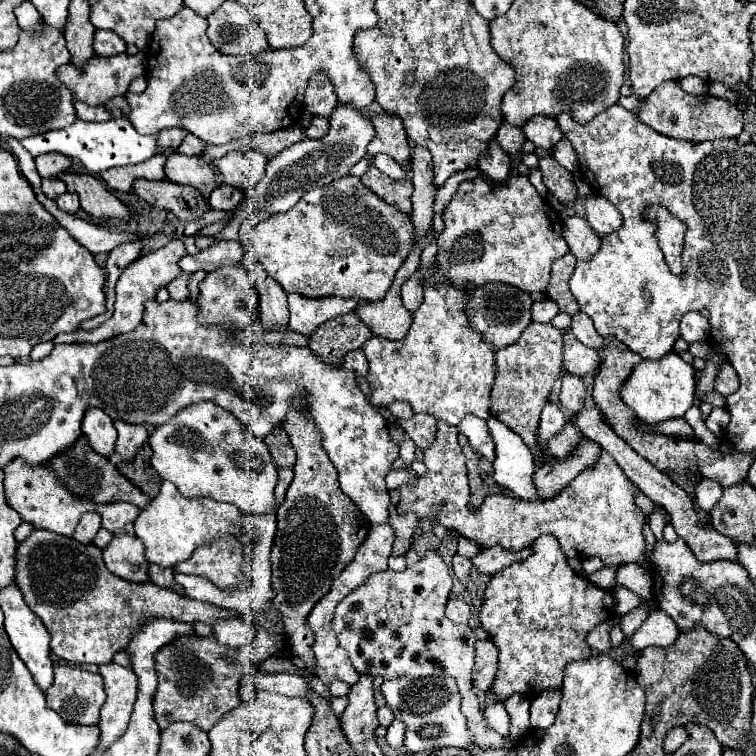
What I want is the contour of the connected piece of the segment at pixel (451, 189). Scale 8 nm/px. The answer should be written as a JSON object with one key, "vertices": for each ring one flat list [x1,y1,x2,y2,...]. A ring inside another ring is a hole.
{"vertices":[[465,170,465,172,455,172,439,190,437,190,437,194,435,194,435,202,433,202,433,212,443,212,445,210,445,206,449,204,449,200,451,200,451,196,457,192,457,186,463,182,463,180,467,180,467,178,471,178,471,176,477,176,479,174,479,170]]}

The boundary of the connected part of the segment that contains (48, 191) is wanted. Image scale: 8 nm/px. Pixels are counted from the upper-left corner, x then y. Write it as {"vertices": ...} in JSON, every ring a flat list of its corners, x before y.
{"vertices":[[43,178,41,190,43,190,43,194,45,194,47,198,55,200,59,194,67,192,67,186,65,186,65,182,59,180,59,178]]}

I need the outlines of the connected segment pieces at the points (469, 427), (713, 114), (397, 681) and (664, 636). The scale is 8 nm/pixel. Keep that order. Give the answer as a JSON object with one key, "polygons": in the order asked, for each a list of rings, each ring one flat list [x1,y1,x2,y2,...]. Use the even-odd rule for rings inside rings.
{"polygons":[[[469,414,467,418,463,418,463,422,461,422,457,428,459,428,461,434,465,434,465,436,469,438,469,444,471,444,479,454,483,454,487,460,493,462,493,458,495,458,495,452,493,452,495,444,493,444,493,440,491,440,491,436,487,434,485,420,475,418,475,416]],[[663,82,657,86,649,96,645,106,639,110,637,118,657,130,659,134,689,140,689,142,705,142,705,140,723,140,723,138,737,138,743,132,743,114,741,110,715,96,691,96,681,90,677,82]],[[423,676,423,678,393,678,385,680,381,694,387,706,393,710,395,718,405,722,405,748,409,754,423,750,439,750,445,746,471,748,467,720,461,714,461,694,455,678,451,676]],[[661,610,649,612,649,616,647,616,647,620,643,622,643,626,657,626,657,646,659,646,659,648,671,646,671,644,675,642,675,638,679,636,679,630,677,630,673,618,667,616,667,614,661,612]]]}

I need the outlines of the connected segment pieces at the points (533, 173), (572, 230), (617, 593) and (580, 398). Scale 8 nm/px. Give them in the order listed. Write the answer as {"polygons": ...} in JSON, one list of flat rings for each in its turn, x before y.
{"polygons":[[[539,168,531,169,529,174,529,180,534,185,540,196,546,198,548,195,548,189,543,183,542,173]],[[571,216,565,220,563,238,569,244,569,250,577,256,577,260,589,260,593,254,599,252,601,246,599,234,595,234,591,224,579,216]],[[615,586,615,590,613,590,613,600,615,600,615,612,617,612,619,616,631,612,631,610,637,608,639,602,641,602,641,598,639,598,637,594,631,594,631,590,627,590,625,586]],[[565,374,563,386,559,394,559,406,565,408,569,414,579,414,585,404,585,384,581,378]]]}

